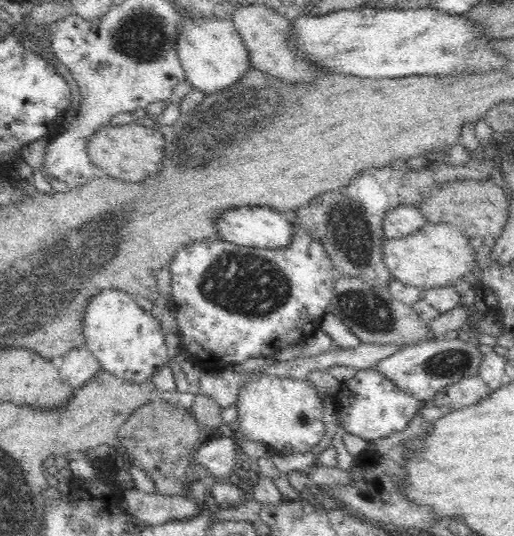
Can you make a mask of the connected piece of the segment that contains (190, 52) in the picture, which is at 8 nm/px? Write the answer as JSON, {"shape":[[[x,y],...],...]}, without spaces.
{"shape":[[[185,16],[176,36],[176,55],[186,79],[202,94],[215,94],[231,88],[252,67],[245,43],[233,21],[213,17]]]}

